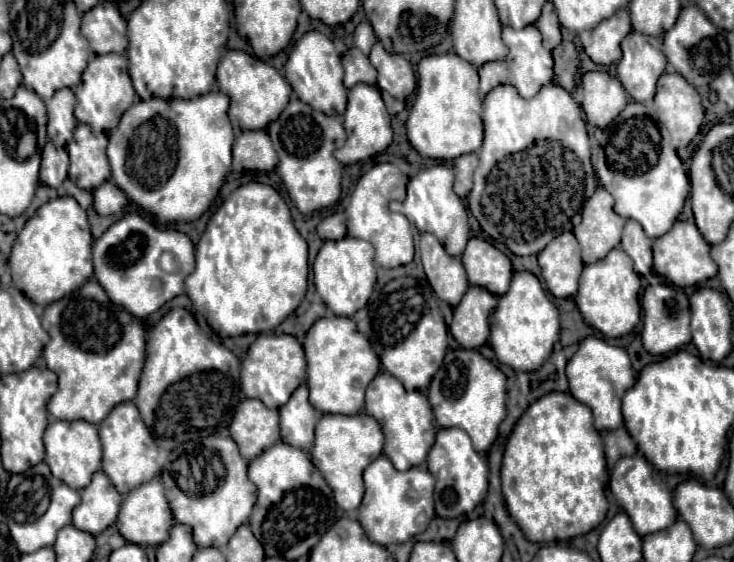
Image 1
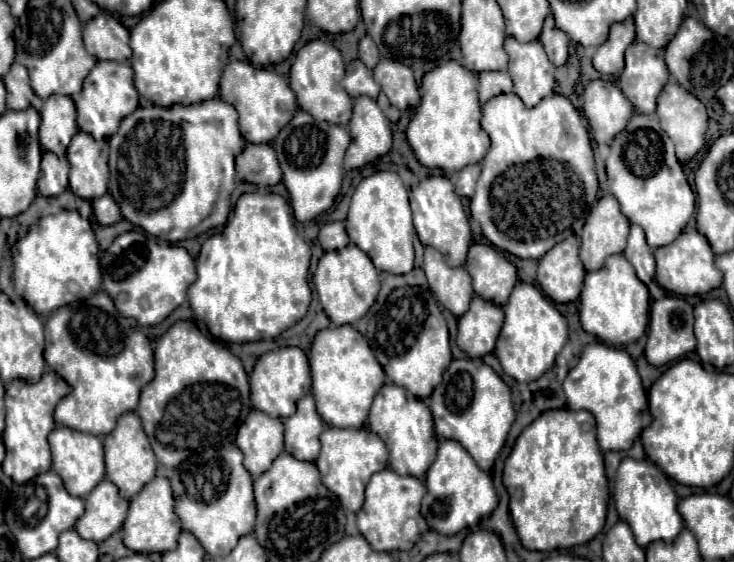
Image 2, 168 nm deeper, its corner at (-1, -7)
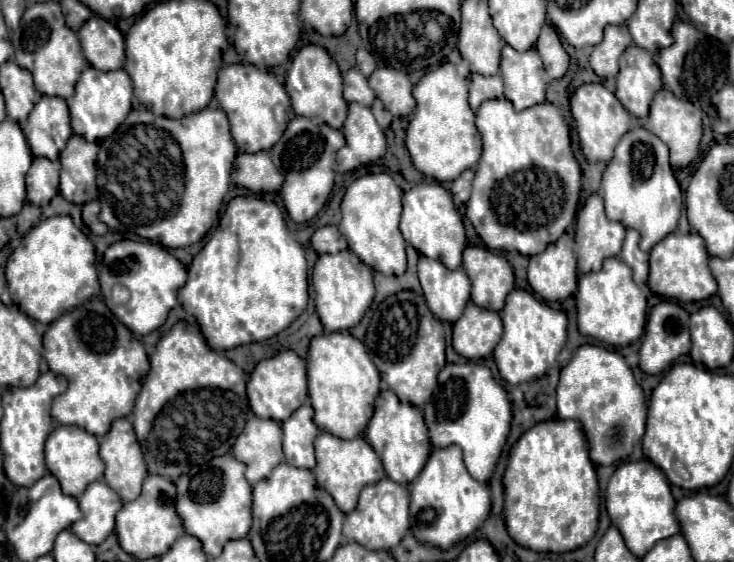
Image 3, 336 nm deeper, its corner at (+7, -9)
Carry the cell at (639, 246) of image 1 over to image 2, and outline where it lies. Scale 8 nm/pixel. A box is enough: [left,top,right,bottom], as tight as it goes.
[624,225,656,285]

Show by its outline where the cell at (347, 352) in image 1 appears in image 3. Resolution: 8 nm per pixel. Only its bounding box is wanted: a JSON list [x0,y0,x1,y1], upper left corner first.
[306,331,380,437]

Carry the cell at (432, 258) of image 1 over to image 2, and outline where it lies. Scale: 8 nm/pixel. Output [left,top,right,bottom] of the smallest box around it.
[424,249,472,317]

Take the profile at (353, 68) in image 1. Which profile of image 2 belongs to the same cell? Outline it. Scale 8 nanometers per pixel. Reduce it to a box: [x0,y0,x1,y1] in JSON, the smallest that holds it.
[344,59,380,99]

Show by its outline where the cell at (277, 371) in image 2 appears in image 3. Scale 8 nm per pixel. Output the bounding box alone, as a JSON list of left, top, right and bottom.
[248,351,308,421]

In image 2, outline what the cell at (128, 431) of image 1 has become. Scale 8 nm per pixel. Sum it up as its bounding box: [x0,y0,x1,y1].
[102,413,156,499]

